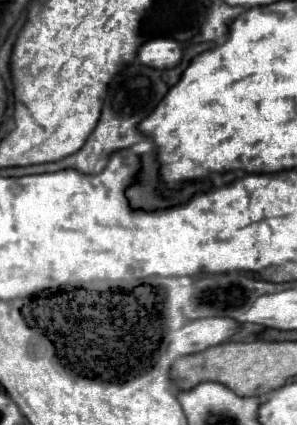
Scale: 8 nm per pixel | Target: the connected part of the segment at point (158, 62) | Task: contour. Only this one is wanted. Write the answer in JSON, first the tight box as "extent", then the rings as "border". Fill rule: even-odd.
{"extent":[138,40,182,70],"border":[[[150,40],[146,44],[142,44],[142,48],[138,50],[138,60],[150,68],[156,70],[166,70],[166,68],[174,68],[182,58],[182,48],[176,40]]]}

